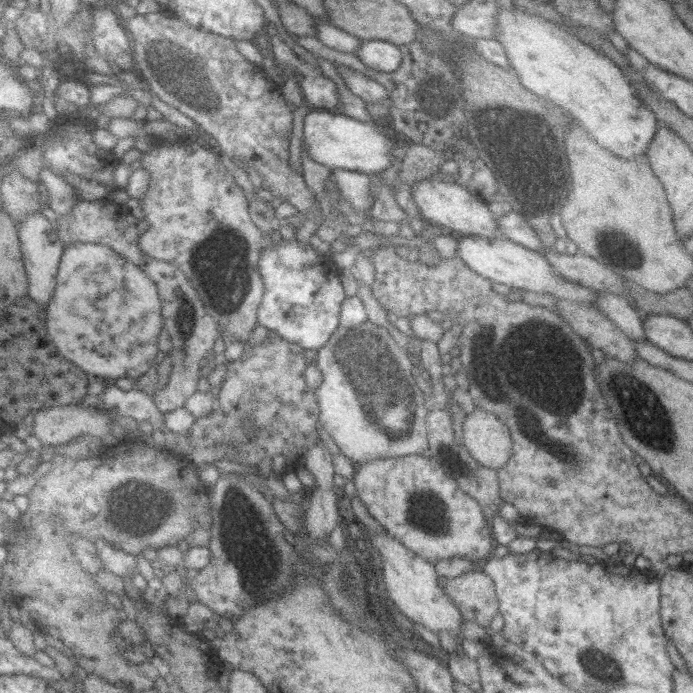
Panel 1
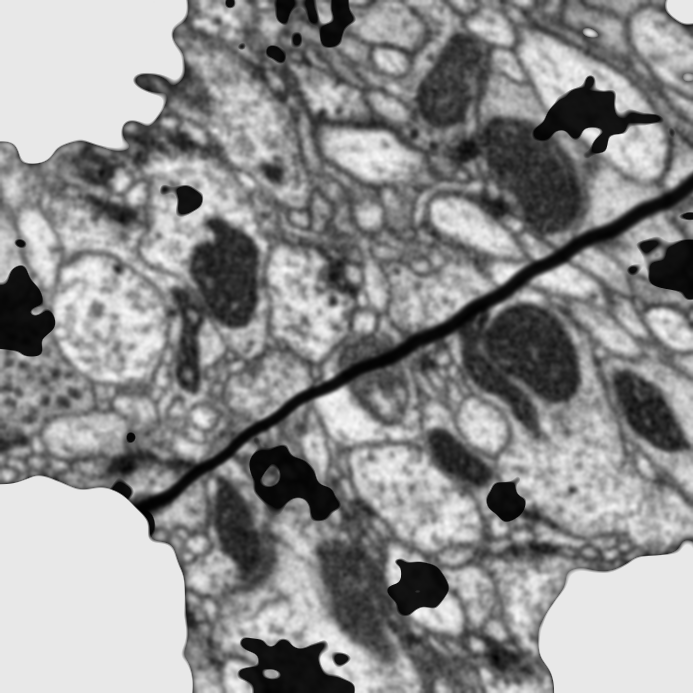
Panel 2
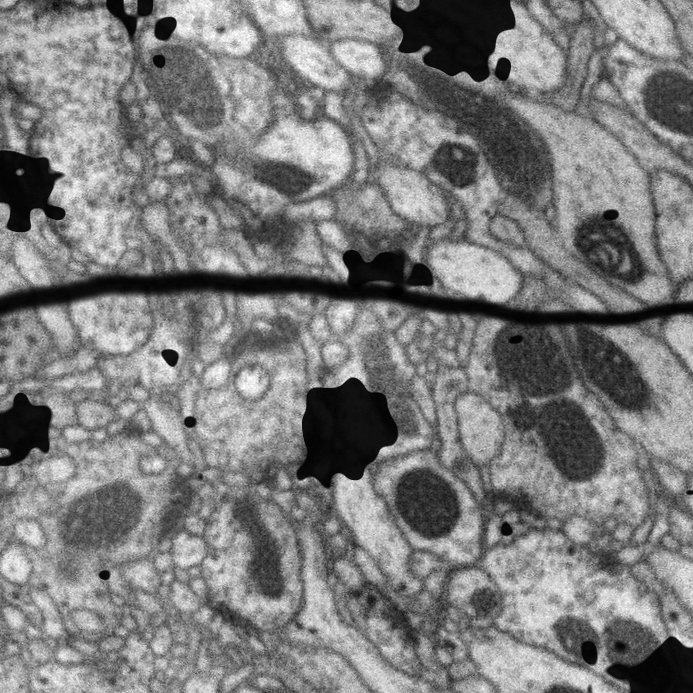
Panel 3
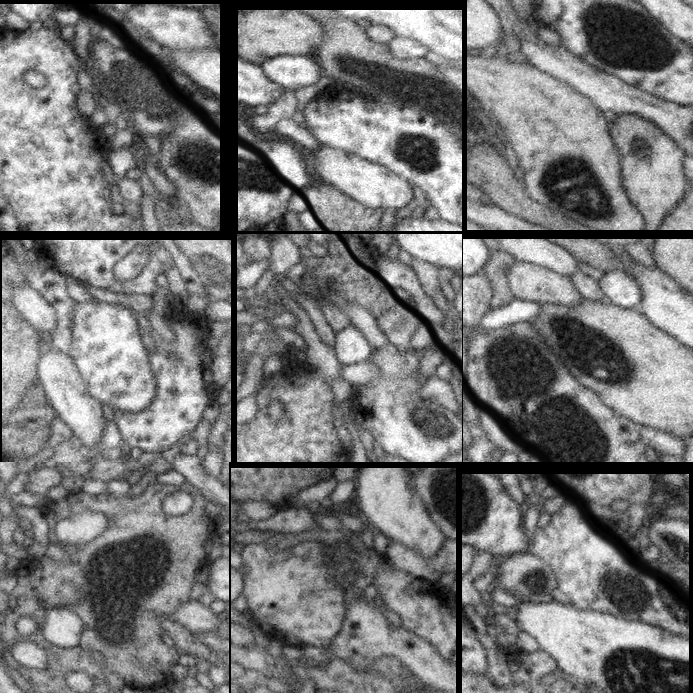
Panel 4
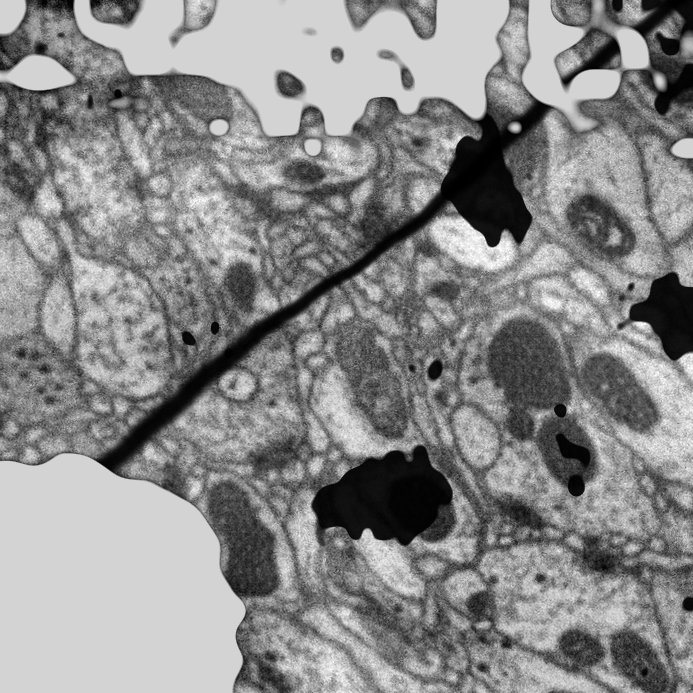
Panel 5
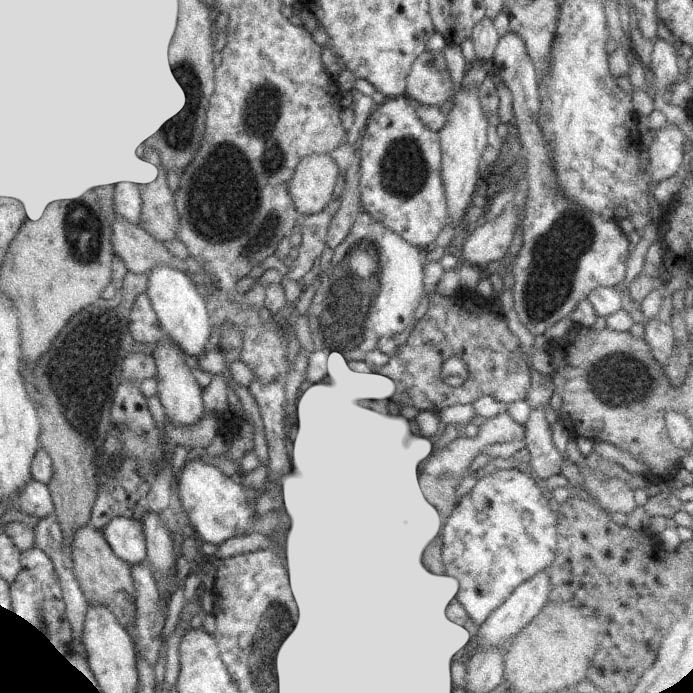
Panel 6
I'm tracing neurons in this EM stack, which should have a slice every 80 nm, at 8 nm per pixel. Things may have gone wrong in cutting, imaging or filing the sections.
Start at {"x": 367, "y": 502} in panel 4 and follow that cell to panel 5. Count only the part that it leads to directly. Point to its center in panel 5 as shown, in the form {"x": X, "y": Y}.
{"x": 367, "y": 535}

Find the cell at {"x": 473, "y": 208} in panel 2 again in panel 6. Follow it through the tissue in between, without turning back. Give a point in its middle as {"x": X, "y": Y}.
{"x": 181, "y": 395}

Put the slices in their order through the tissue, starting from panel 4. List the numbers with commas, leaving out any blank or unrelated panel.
4, 3, 5, 6, 1, 2

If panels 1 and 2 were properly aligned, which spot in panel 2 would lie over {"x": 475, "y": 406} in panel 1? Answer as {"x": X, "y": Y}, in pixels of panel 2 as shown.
{"x": 467, "y": 394}

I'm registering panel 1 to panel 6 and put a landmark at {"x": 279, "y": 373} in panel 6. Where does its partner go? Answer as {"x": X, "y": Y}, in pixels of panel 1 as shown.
{"x": 377, "y": 281}

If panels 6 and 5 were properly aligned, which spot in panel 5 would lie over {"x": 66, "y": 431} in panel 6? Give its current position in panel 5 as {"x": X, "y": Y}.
{"x": 504, "y": 108}

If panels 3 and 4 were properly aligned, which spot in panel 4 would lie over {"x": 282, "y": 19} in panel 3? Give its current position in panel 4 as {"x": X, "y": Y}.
{"x": 199, "y": 45}

